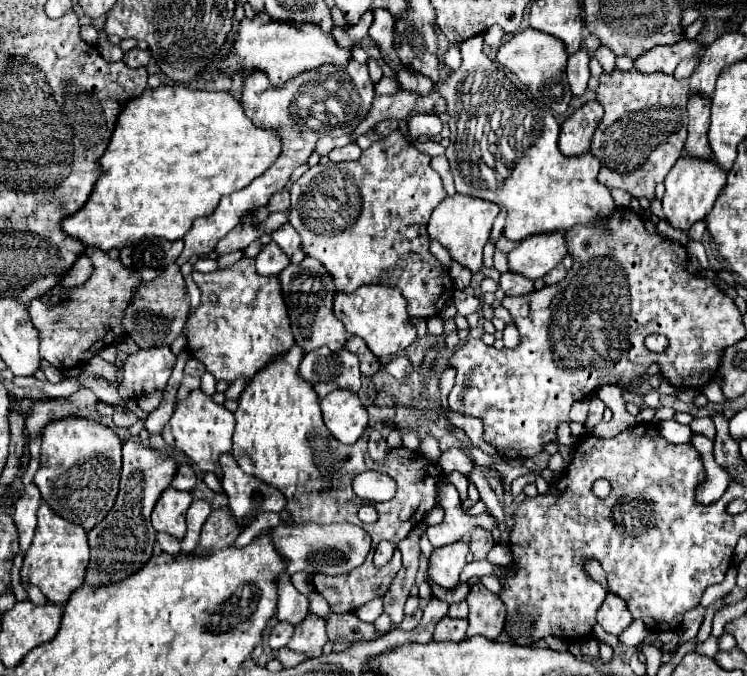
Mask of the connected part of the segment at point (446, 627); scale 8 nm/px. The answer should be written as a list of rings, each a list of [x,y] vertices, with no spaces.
[[[443,617],[437,627],[435,627],[435,641],[453,641],[459,643],[465,639],[465,631],[467,631],[467,619],[451,619],[451,617]]]

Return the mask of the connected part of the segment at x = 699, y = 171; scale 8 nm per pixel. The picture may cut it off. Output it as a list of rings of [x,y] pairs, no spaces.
[[[685,155],[679,157],[675,167],[669,171],[665,179],[665,187],[667,187],[663,197],[665,219],[671,223],[673,229],[681,229],[681,231],[687,231],[693,223],[703,221],[707,213],[713,209],[719,191],[725,187],[725,181],[727,181],[727,173],[721,171],[721,167],[713,159],[703,161]]]

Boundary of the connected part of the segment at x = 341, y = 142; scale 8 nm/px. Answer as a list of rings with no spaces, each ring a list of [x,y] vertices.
[[[325,135],[325,137],[321,137],[321,139],[317,141],[315,153],[317,153],[319,157],[325,157],[325,155],[329,155],[329,151],[333,151],[333,149],[337,149],[337,147],[345,147],[347,143],[351,143],[351,135],[343,135],[343,137]]]

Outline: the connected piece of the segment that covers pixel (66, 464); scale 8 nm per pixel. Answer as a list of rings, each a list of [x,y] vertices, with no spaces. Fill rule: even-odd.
[[[69,417],[69,419],[53,419],[47,423],[41,433],[41,467],[35,475],[35,485],[41,491],[43,501],[63,519],[71,523],[79,523],[85,529],[95,527],[105,515],[111,511],[117,491],[119,491],[119,473],[121,473],[121,439],[103,423],[85,417]]]

